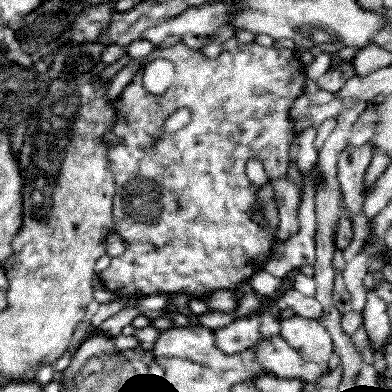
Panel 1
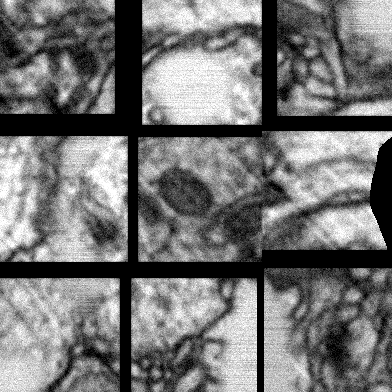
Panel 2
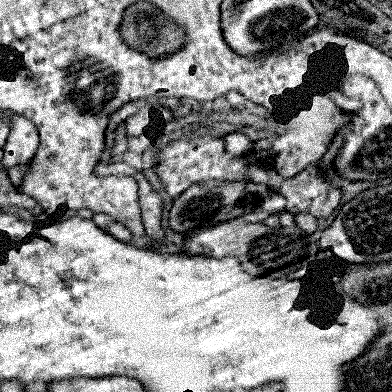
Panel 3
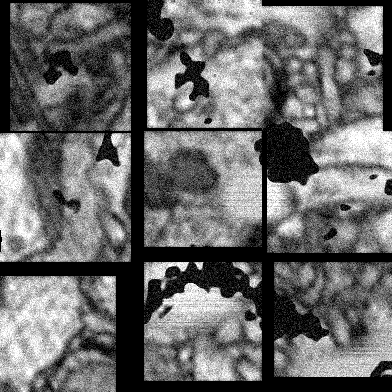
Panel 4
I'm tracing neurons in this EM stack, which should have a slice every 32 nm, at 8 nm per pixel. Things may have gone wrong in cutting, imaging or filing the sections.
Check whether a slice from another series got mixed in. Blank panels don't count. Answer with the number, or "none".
3

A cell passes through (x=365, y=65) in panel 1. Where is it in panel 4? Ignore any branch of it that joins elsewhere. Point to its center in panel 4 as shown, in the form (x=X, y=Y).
(x=346, y=71)

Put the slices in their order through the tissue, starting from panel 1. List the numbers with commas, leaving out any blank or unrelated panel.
1, 4, 2

